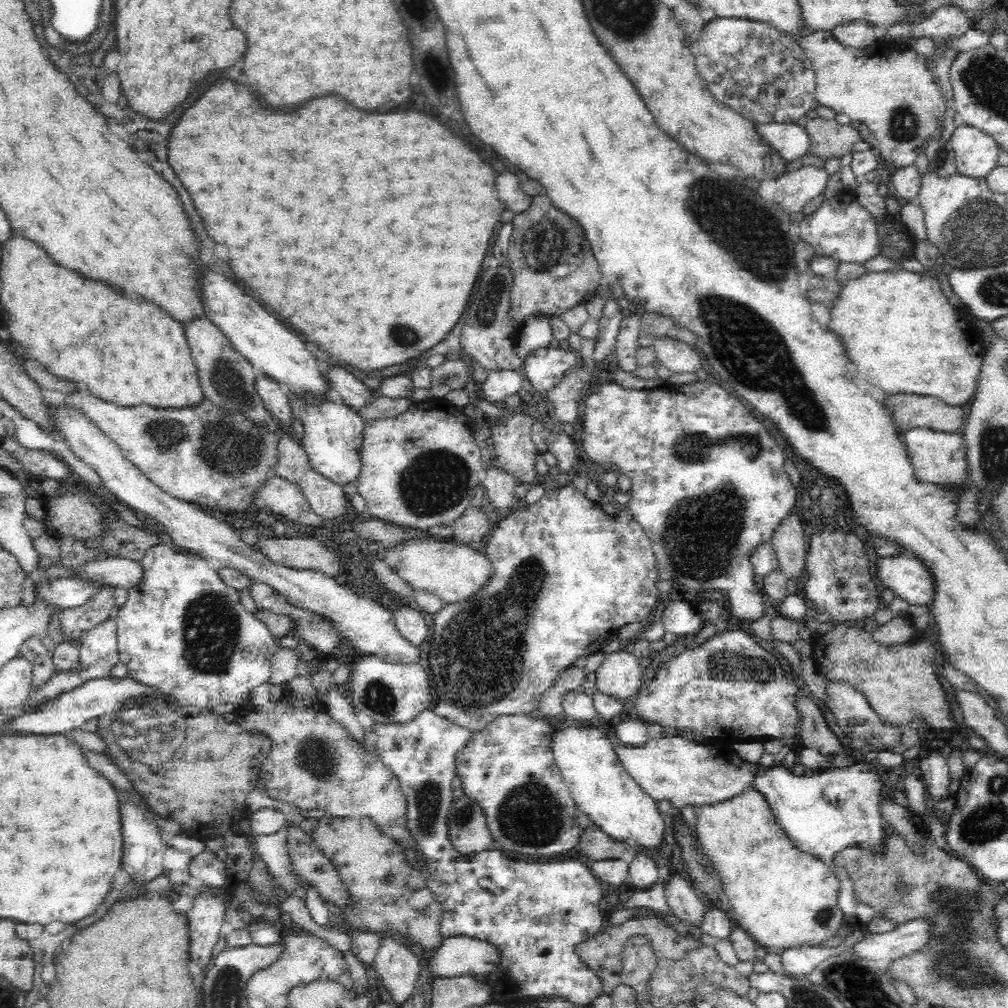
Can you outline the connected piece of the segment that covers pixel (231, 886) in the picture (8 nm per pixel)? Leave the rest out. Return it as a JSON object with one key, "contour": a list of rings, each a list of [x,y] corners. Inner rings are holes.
{"contour":[[[156,691],[155,694],[150,696],[144,695],[138,696],[137,698],[127,698],[116,714],[108,713],[104,714],[103,717],[99,717],[98,734],[100,734],[102,739],[106,741],[106,745],[108,745],[109,752],[107,756],[112,763],[120,767],[124,775],[136,785],[136,789],[138,789],[139,794],[144,798],[146,804],[150,805],[159,815],[162,815],[162,818],[174,820],[180,825],[180,834],[191,836],[198,840],[207,840],[216,835],[222,835],[222,837],[224,837],[223,849],[228,853],[230,861],[225,864],[227,880],[223,888],[228,899],[231,899],[236,890],[238,890],[240,884],[250,883],[250,870],[252,870],[252,864],[254,864],[254,850],[253,845],[247,843],[245,835],[239,830],[238,822],[242,820],[242,817],[246,817],[249,812],[246,796],[248,796],[248,793],[256,786],[258,772],[260,772],[264,760],[266,760],[268,754],[270,754],[272,739],[268,737],[266,733],[249,731],[236,722],[227,722],[221,714],[212,711],[212,709],[194,706],[178,708],[177,705],[174,696],[164,696],[160,691]]]}

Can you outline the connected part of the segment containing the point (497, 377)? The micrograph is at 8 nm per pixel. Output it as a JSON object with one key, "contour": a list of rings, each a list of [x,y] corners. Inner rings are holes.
{"contour":[[[498,370],[489,371],[483,385],[484,399],[491,403],[502,402],[507,397],[516,395],[526,379],[521,371]]]}

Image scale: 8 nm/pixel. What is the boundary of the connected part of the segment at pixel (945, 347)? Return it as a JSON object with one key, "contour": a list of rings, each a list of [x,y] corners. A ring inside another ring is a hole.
{"contour":[[[904,268],[867,272],[844,284],[830,316],[826,330],[836,334],[845,346],[848,358],[858,370],[856,379],[868,380],[868,384],[882,388],[888,396],[930,396],[942,400],[947,406],[961,407],[975,396],[983,359],[982,342],[966,314],[950,304],[940,283],[927,272],[911,272]]]}

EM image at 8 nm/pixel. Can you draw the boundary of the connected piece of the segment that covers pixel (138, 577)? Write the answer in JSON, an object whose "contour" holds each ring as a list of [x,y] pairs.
{"contour":[[[109,556],[106,560],[88,562],[87,566],[80,570],[80,575],[85,580],[105,582],[115,588],[130,590],[142,582],[144,569],[141,561]]]}

